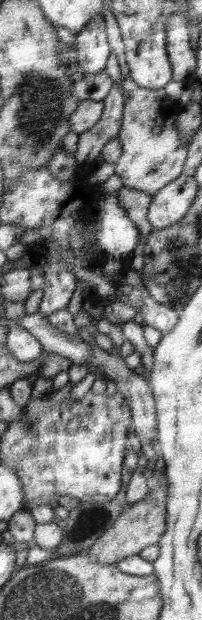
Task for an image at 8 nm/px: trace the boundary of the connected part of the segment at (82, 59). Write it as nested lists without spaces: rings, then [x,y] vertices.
[[[103,16],[90,17],[86,26],[75,37],[77,62],[83,72],[94,74],[104,71],[110,56],[110,46],[106,42]]]

